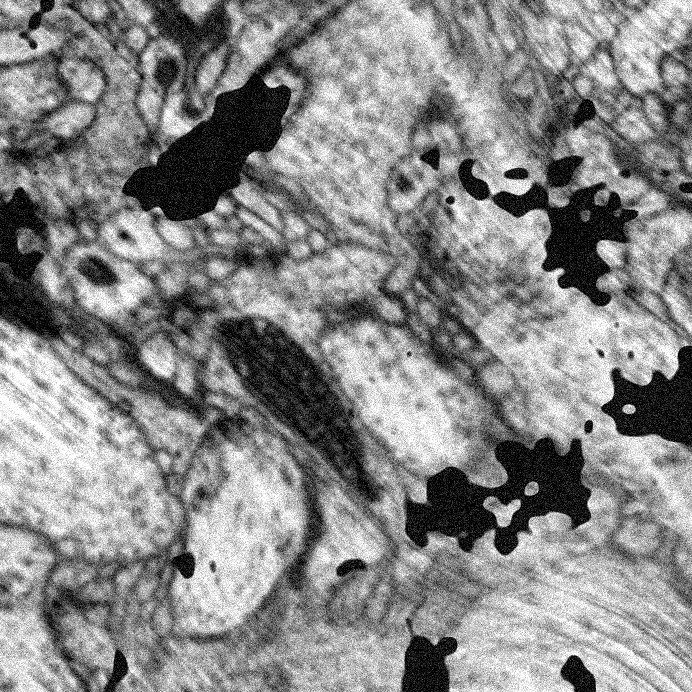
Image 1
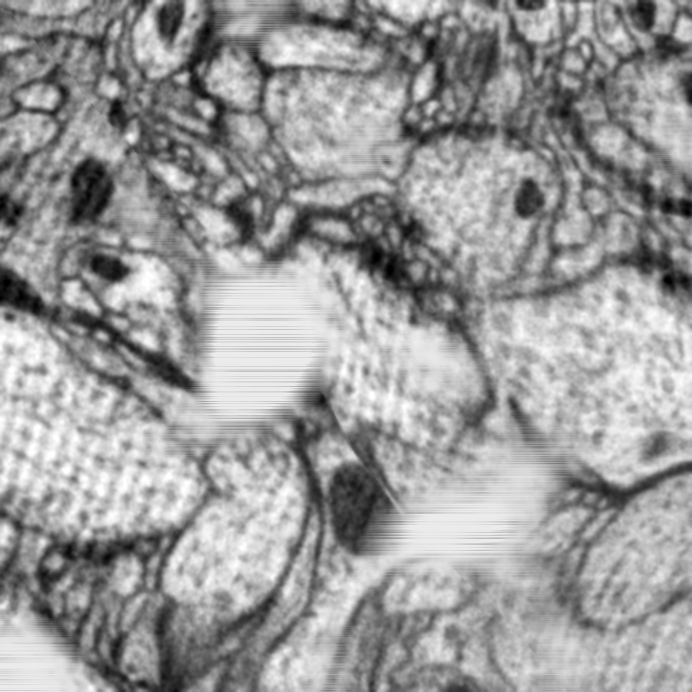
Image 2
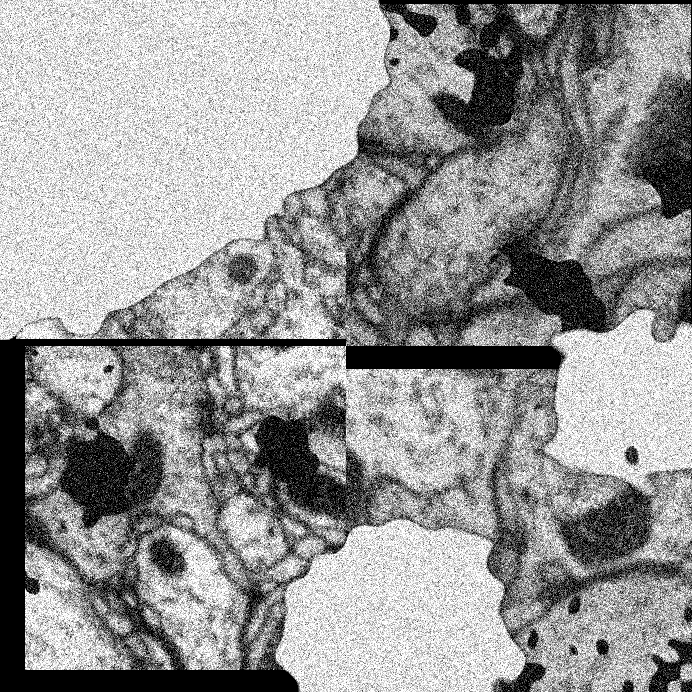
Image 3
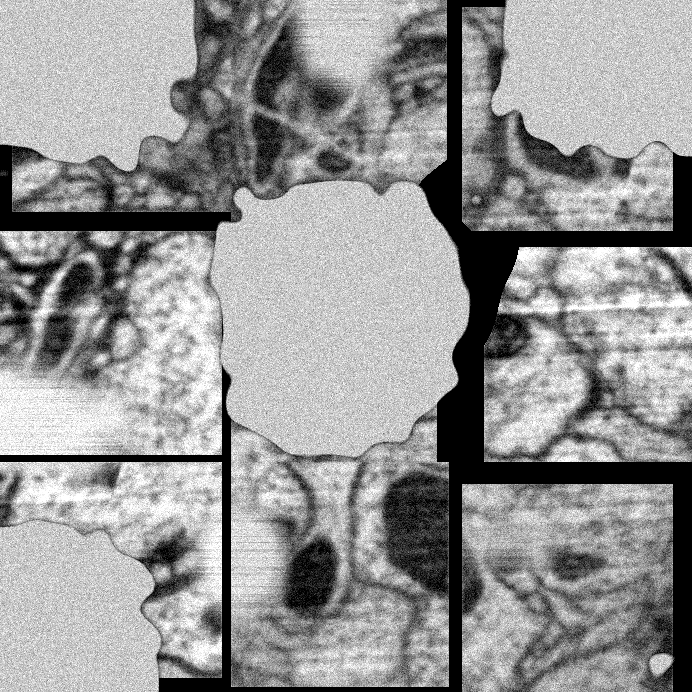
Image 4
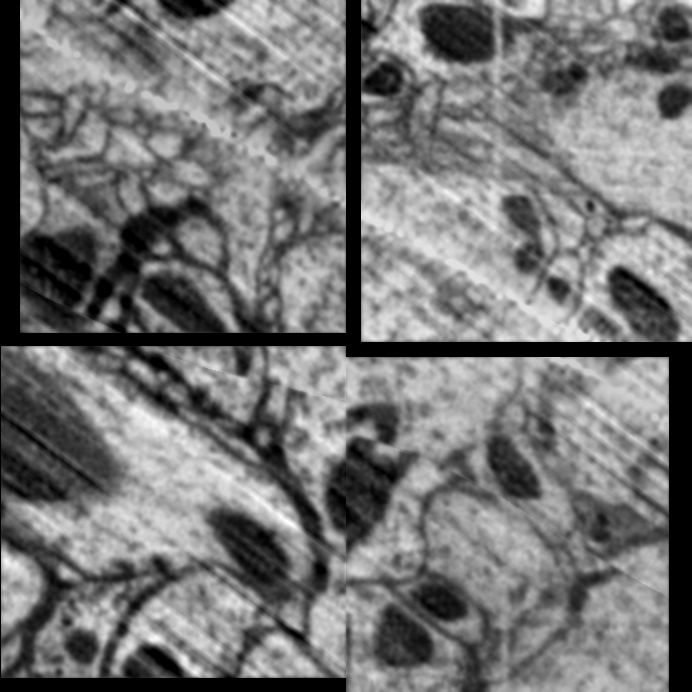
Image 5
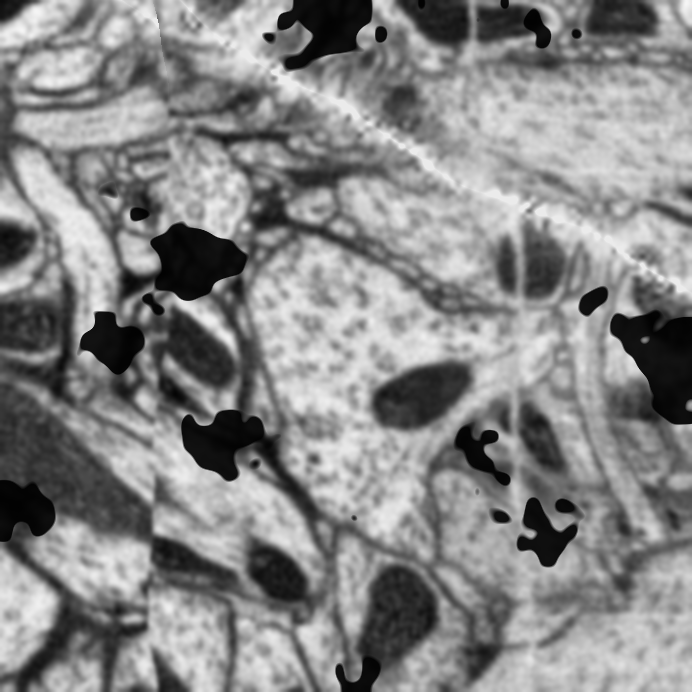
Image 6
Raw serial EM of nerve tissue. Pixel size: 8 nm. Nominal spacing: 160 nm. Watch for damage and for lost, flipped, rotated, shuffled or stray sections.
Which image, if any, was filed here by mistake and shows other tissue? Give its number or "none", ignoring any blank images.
none

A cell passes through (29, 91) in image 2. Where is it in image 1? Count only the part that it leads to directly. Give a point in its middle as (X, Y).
(84, 81)

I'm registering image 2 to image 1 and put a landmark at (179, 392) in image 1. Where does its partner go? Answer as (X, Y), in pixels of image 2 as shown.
(181, 373)

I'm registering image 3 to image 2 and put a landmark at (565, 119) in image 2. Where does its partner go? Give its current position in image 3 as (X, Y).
(306, 200)

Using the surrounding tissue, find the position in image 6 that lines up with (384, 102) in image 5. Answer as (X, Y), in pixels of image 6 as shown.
(364, 92)

